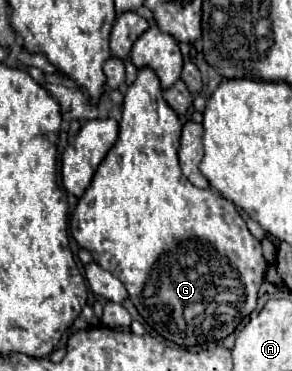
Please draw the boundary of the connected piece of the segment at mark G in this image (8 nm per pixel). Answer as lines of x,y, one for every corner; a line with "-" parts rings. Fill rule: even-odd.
143,67
139,69
139,75
135,79
133,85
129,85
127,93
125,93
125,101
123,101
123,119
119,123
119,139
113,145
113,149
107,153
107,157
103,159
103,163
99,165
89,189
85,191
85,195
79,199
75,213
71,217
71,235
75,237
75,241
85,247
95,261
111,271
117,279
123,281
129,299
133,301
135,309
139,311
139,315
147,321
147,325
151,325
161,337
165,337
167,341
175,343
175,345
183,345
183,347
195,347
195,345
207,345
207,343
217,343
221,339
225,339
227,335
231,335
237,325
257,307
257,291
263,283
263,275
267,269
267,261
261,253
261,243
249,233
243,217
239,215
237,207
223,199
217,191
213,189
199,189
193,183
189,183
189,179
181,173
179,161
177,161
177,149
179,149
179,139
181,139
181,121
179,117
173,113
173,109
163,101
163,89
159,85
159,79
155,75
153,69

